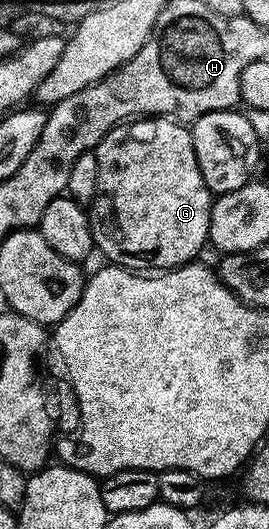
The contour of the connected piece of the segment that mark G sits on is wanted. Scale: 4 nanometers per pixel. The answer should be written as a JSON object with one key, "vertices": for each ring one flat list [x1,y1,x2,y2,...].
{"vertices":[[148,115,143,119,132,119,121,123,110,130,94,150,98,159,98,193,94,202,96,217,92,227,92,239,97,250,100,249,108,256,107,260,113,265,120,265,123,269,133,271,167,271,177,265,187,265,195,262,203,245,209,244,208,228,210,227,210,211,214,194,204,182,202,171,198,167,198,159,192,142,192,130,187,124,181,123,168,115]]}

